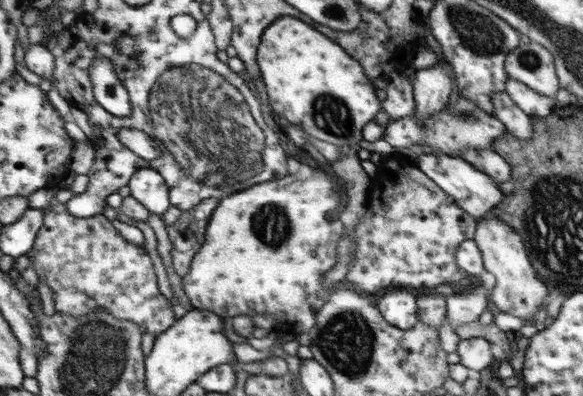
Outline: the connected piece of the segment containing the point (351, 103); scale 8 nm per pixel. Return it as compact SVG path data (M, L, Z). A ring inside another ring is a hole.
M281 16L277 21L274 21L262 35L262 42L258 45L258 62L260 65L260 75L266 85L269 103L275 116L281 116L289 121L289 123L300 126L305 132L315 136L321 141L332 144L333 146L355 145L359 141L363 141L363 128L373 120L380 118L383 113L382 103L377 99L377 88L373 86L373 82L369 81L369 77L365 75L364 67L352 55L349 55L339 43L335 43L333 39L329 39L327 35L323 35L317 29L311 29L309 23L295 19L295 17Z

